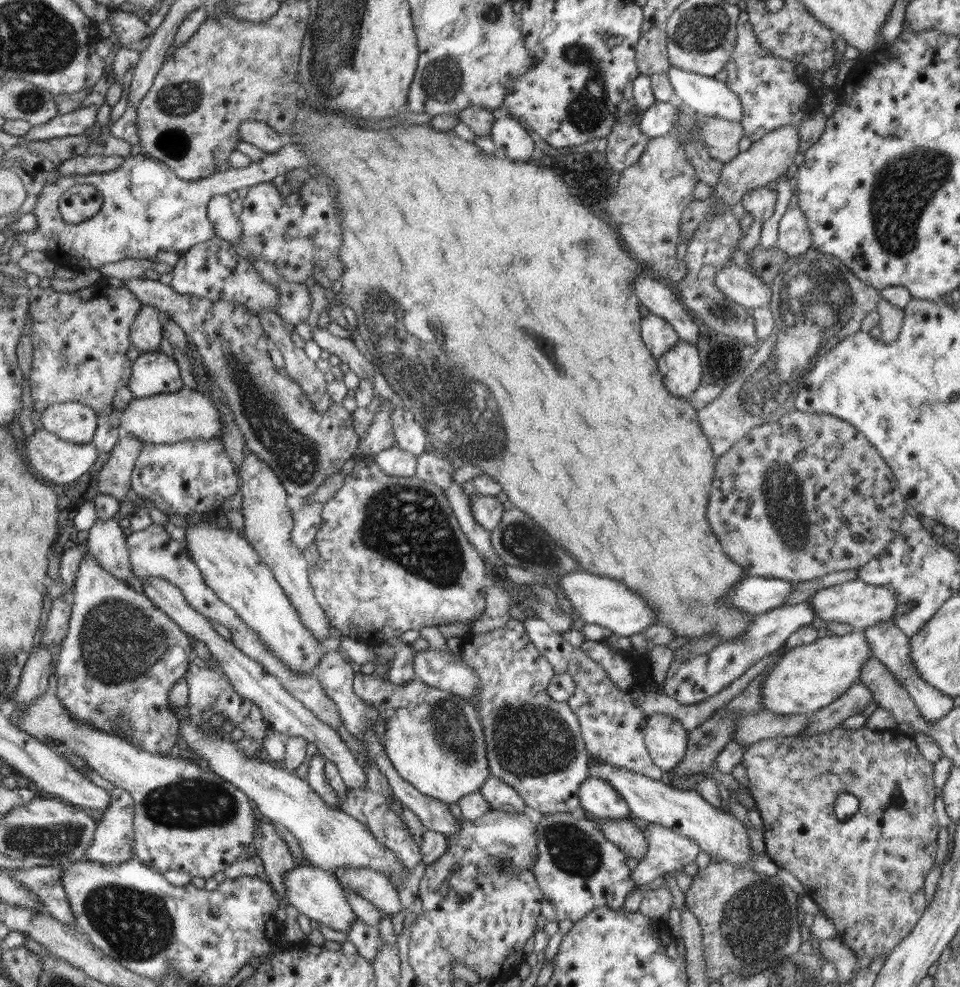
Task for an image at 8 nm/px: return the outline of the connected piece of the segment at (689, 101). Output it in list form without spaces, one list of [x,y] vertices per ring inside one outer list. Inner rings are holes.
[[[672,66],[667,76],[675,92],[674,99],[692,112],[736,122],[741,120],[743,108],[740,99],[726,83]]]

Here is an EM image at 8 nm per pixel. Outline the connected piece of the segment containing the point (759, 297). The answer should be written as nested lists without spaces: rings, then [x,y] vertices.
[[[728,263],[717,273],[714,283],[725,298],[750,310],[768,306],[772,296],[771,286],[762,283],[750,270]]]

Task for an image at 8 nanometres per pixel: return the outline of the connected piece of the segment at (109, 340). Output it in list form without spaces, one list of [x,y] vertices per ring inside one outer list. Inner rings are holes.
[[[104,279],[73,292],[57,292],[52,287],[30,287],[29,308],[32,323],[32,365],[30,390],[33,410],[43,412],[51,404],[79,402],[93,408],[98,417],[108,418],[113,409],[116,391],[131,380],[131,366],[126,352],[130,348],[130,325],[139,310],[146,304],[140,302],[126,287],[112,287]]]

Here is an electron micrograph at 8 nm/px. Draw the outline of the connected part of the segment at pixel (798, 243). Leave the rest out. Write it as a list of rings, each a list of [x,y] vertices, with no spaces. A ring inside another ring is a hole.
[[[787,207],[778,229],[778,244],[791,260],[798,260],[801,254],[811,252],[812,235],[803,212],[796,207]]]

